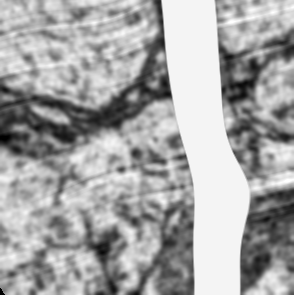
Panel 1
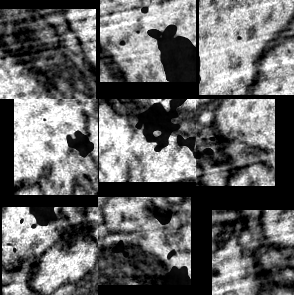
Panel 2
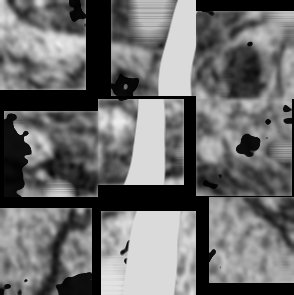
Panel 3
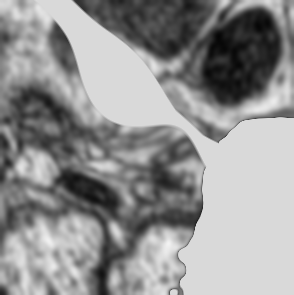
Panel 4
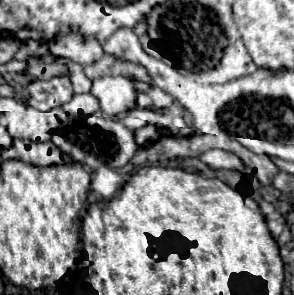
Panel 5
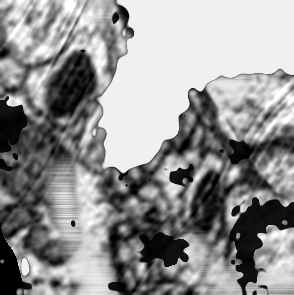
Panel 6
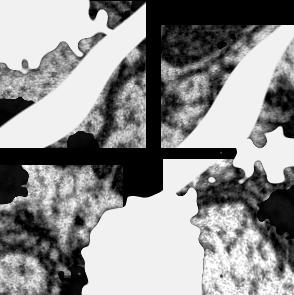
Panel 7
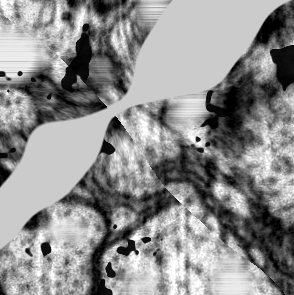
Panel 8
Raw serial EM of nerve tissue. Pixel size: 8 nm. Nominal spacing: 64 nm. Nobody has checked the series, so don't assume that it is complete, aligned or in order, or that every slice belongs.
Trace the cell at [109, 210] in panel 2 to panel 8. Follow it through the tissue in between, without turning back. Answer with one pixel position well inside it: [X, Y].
[121, 33]

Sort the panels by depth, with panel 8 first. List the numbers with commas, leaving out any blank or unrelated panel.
8, 7, 2, 1, 3, 6, 4, 5

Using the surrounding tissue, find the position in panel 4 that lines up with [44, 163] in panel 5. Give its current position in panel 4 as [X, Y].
[55, 213]

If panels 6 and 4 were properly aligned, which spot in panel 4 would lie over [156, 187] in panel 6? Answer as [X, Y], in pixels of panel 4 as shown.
[100, 157]

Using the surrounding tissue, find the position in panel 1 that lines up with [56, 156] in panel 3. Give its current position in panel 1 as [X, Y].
[252, 85]

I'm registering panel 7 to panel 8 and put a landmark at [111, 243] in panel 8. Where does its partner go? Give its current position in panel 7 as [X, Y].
[125, 78]

